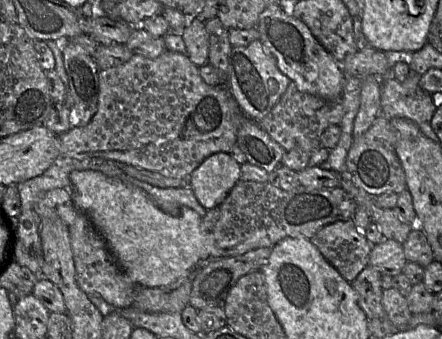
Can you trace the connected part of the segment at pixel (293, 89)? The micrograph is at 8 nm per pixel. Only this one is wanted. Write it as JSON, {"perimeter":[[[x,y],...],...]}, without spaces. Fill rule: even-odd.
{"perimeter":[[[293,81],[269,114],[257,121],[270,137],[286,152],[301,149],[313,153],[321,148],[321,135],[331,125],[339,125],[343,115],[341,96],[335,100],[325,100],[318,96],[301,92]]]}

